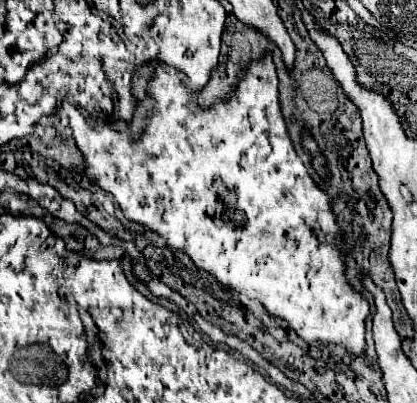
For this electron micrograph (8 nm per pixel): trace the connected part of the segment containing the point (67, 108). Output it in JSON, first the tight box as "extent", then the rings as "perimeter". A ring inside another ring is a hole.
{"extent":[63,53,369,357],"perimeter":[[[267,53],[263,59],[251,61],[227,95],[229,99],[209,109],[195,107],[181,79],[167,75],[163,67],[155,69],[147,95],[153,103],[153,113],[139,139],[131,139],[117,129],[95,131],[73,103],[63,103],[63,113],[69,119],[73,139],[83,155],[83,169],[91,185],[111,193],[127,219],[163,235],[167,245],[189,255],[199,269],[217,277],[231,293],[257,299],[271,317],[287,321],[309,345],[341,345],[349,355],[363,357],[367,349],[365,319],[369,317],[369,301],[345,279],[347,265],[339,251],[341,233],[337,215],[333,213],[333,197],[311,179],[293,147],[281,113],[277,73],[271,55]],[[215,179],[221,179],[233,191],[235,205],[245,217],[245,227],[239,229],[223,221],[229,211],[213,187]]]}

